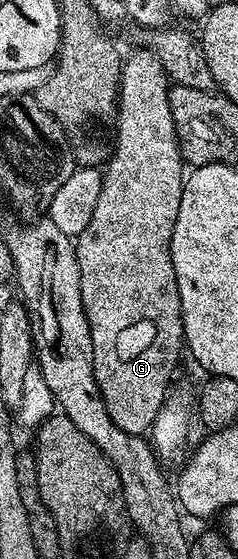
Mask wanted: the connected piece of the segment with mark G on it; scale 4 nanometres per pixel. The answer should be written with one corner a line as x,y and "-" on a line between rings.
148,49
140,50
135,52
134,55
126,54
124,56
121,65
121,85
117,89
117,109
115,112
117,144
111,147
111,154
104,164
101,188
99,189
97,204
91,213
91,221
87,221
87,225
75,239
77,264
81,270
81,296
83,297
85,316
89,322
91,345
93,346
95,381
99,385
99,393
103,397
103,405
107,405
107,413
111,413
111,421
115,421
115,425
119,425
119,429
123,429
123,433
131,433
132,435
145,435
152,432
155,417
161,412
161,408
164,407
166,398
170,394
169,382
172,381
173,370
177,367
177,354
183,351
185,347
185,330
183,329
183,317
181,316
179,285
175,277
175,265
171,261
173,226
175,225
175,217
179,217
179,201
185,188
183,171
181,175
181,167
183,168
181,149
177,145
175,121
171,117
171,105
169,104
171,80
166,75
161,62
154,57
152,51

